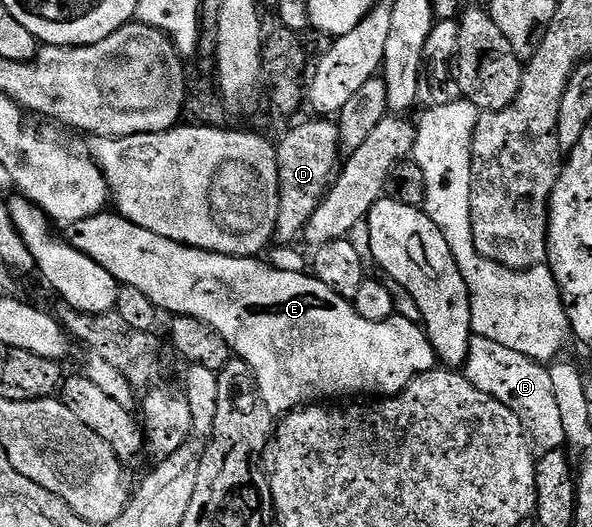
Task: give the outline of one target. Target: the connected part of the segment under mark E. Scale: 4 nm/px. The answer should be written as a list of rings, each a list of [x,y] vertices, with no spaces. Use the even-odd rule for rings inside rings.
[[[103,212],[96,216],[88,216],[79,222],[69,223],[65,227],[65,230],[64,241],[72,248],[76,248],[80,252],[84,252],[84,256],[96,260],[96,264],[100,264],[100,268],[108,268],[108,272],[112,272],[112,276],[119,284],[131,286],[138,289],[139,292],[144,292],[144,296],[148,296],[148,300],[152,300],[152,304],[156,304],[159,311],[166,313],[167,310],[170,316],[204,320],[204,324],[216,328],[216,332],[220,332],[220,336],[224,336],[224,340],[230,345],[231,351],[237,357],[243,358],[252,368],[252,372],[256,372],[258,383],[260,384],[260,392],[264,396],[264,404],[268,404],[268,412],[272,415],[285,416],[294,410],[301,410],[303,406],[318,404],[323,400],[338,400],[334,398],[342,398],[345,394],[366,393],[374,394],[370,396],[393,396],[401,392],[417,374],[423,374],[435,369],[436,359],[434,357],[434,349],[430,341],[426,339],[426,332],[419,323],[409,322],[397,316],[383,322],[364,320],[364,316],[358,314],[358,309],[354,306],[351,299],[342,298],[336,292],[332,292],[332,288],[328,288],[328,284],[324,284],[320,279],[311,276],[309,273],[306,273],[306,275],[297,274],[294,270],[277,270],[276,267],[269,266],[268,263],[262,262],[263,260],[259,260],[258,258],[224,256],[216,252],[208,252],[200,248],[185,246],[168,236],[156,236],[156,232],[148,232],[148,228],[140,228],[140,224],[132,224],[132,220],[123,218],[117,212]]]

